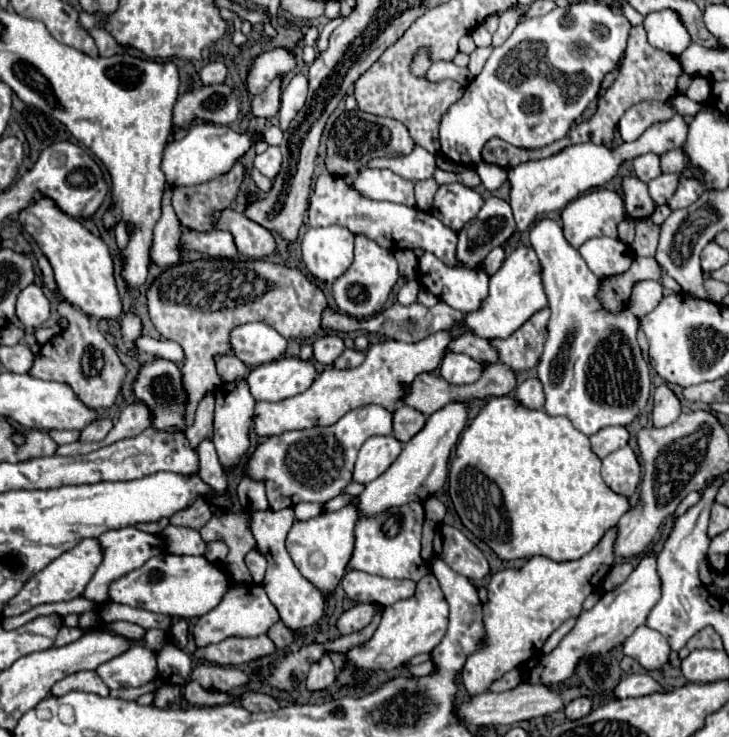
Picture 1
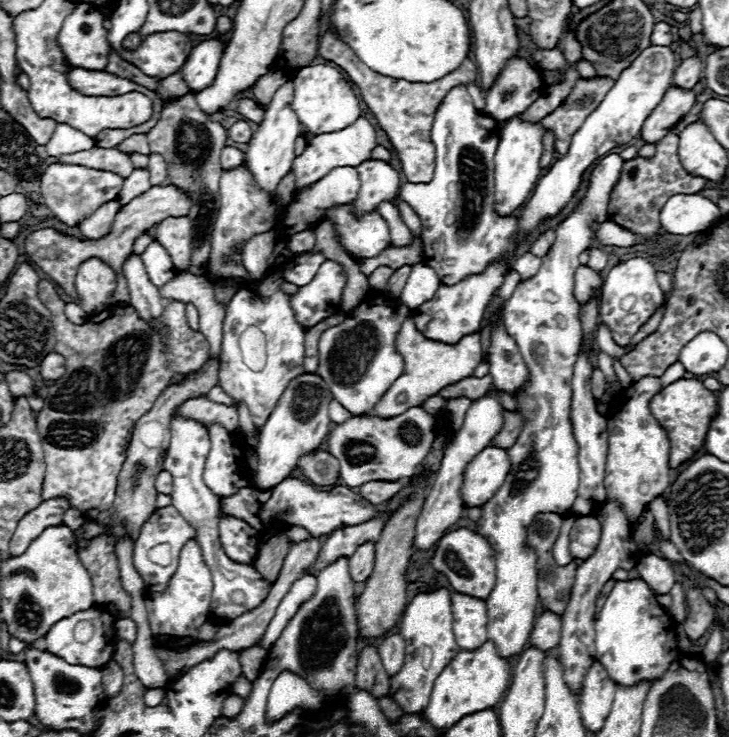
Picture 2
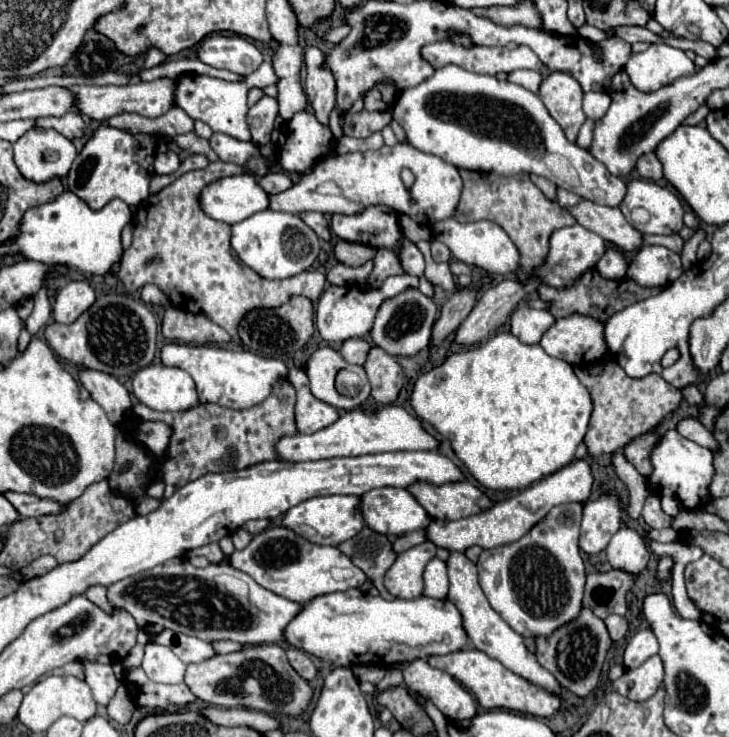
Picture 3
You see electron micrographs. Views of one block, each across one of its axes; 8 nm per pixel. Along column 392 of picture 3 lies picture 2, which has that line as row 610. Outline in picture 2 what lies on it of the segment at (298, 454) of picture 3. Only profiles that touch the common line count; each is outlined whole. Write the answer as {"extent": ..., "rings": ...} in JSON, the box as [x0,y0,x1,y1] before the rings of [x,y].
{"extent":[388,588,460,712],"rings":[[[440,588],[430,594],[418,594],[404,610],[400,632],[406,642],[404,664],[398,674],[390,676],[388,698],[392,698],[404,712],[422,712],[430,700],[434,680],[440,676],[442,668],[460,652],[454,632],[452,632],[452,602],[450,592]]]}

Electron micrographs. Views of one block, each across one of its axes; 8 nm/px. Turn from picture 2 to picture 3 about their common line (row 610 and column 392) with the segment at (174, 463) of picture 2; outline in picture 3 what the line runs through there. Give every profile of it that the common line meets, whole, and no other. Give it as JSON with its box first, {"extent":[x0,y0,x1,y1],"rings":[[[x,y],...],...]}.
{"extent":[330,206,404,248],"rings":[[[368,206],[368,210],[362,210],[360,214],[332,214],[330,220],[330,228],[332,232],[346,242],[360,242],[372,248],[394,248],[398,240],[404,238],[400,226],[398,226],[398,214],[388,208],[388,206]]]}

